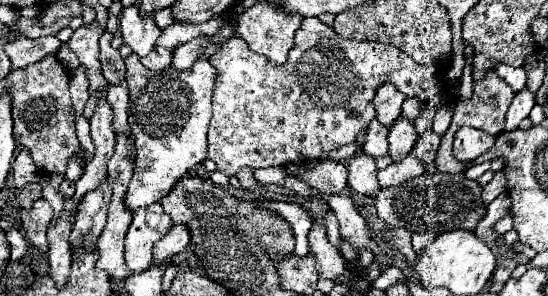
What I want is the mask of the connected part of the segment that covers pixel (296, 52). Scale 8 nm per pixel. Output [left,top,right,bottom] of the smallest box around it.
[207,18,441,176]

